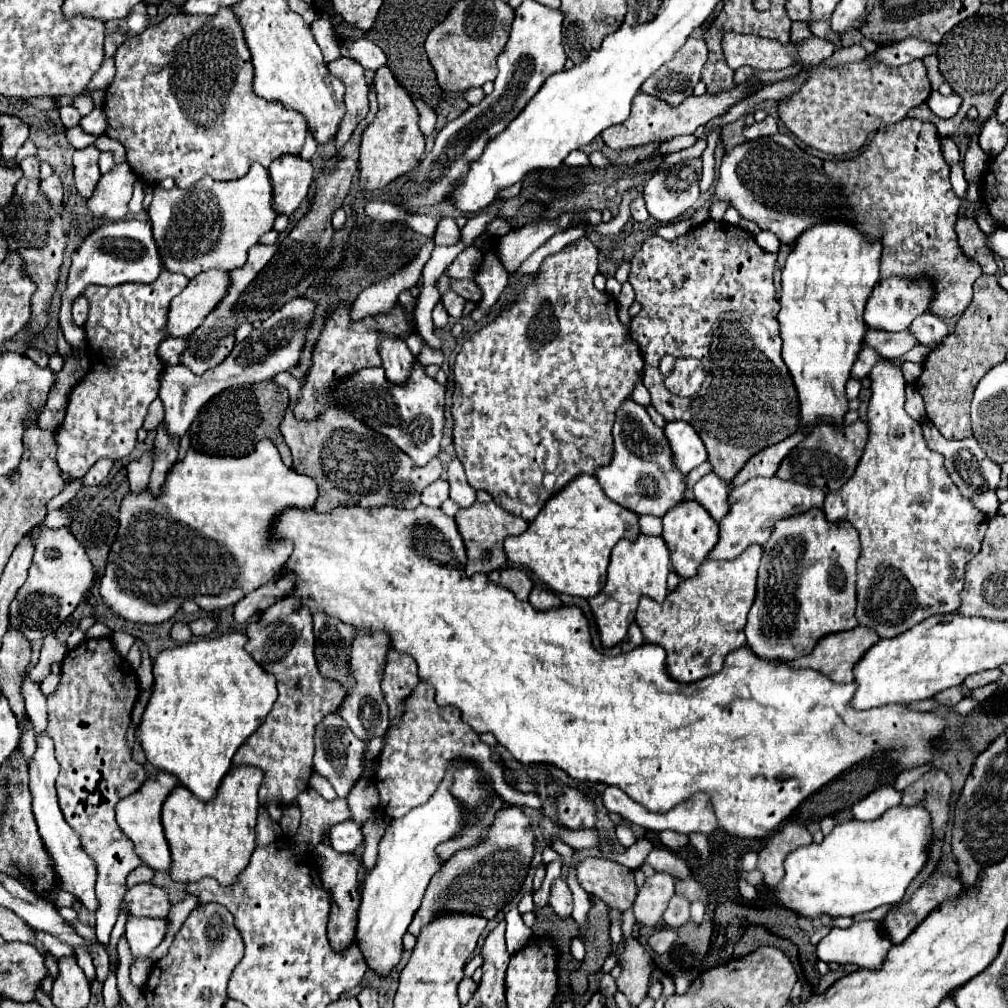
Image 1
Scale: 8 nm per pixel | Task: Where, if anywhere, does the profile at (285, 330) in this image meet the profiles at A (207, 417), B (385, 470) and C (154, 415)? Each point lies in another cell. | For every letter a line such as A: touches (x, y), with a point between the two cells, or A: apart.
A: touches (220, 392)
B: touches (278, 372)
C: touches (162, 409)

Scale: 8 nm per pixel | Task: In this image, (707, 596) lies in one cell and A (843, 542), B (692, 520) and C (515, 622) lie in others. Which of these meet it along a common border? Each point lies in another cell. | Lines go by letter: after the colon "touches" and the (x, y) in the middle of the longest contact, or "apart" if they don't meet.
A: touches (754, 596)
B: touches (697, 570)
C: touches (696, 680)

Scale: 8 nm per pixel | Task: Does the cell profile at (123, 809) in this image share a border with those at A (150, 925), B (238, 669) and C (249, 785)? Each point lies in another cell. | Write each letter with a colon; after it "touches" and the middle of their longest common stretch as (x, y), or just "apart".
A: apart
B: touches (171, 774)
C: touches (163, 827)

